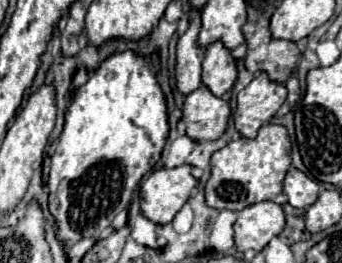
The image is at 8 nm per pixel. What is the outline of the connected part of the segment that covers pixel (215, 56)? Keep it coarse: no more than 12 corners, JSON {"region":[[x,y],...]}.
{"region":[[215,41],[203,59],[203,83],[217,97],[237,79],[231,51]]}

